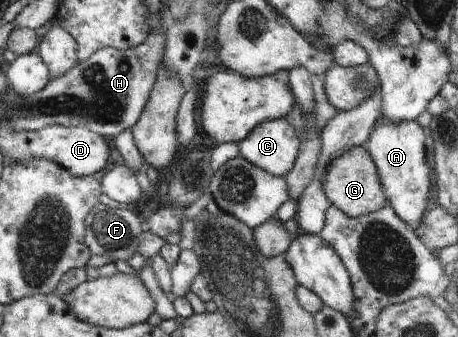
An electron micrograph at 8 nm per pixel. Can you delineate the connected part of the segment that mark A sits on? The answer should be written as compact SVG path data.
M378 115L374 120L368 140L361 144L368 152L378 173L382 186L382 194L394 214L412 230L422 222L426 214L426 204L430 197L430 170L426 166L424 154L424 134L416 120L406 120L398 124L390 124L380 120Z

